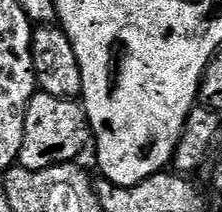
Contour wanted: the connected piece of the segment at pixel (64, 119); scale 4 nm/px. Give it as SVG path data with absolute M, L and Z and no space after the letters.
M37 91L28 104L24 119L24 137L18 161L26 170L46 170L50 166L79 161L84 147L93 143L92 127L79 99L54 98L54 94Z

